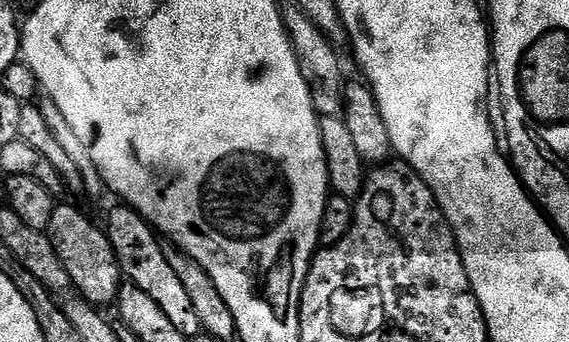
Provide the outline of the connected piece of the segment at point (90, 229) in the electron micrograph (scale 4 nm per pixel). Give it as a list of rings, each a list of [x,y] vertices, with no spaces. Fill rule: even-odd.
[[[56,205],[49,235],[57,256],[71,277],[71,285],[90,306],[96,308],[109,307],[119,297],[121,287],[121,271],[119,261],[113,252],[113,244],[102,229],[99,230],[75,206]],[[79,289],[79,290],[77,290]]]

